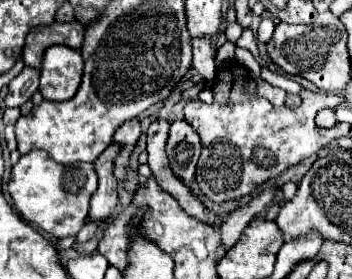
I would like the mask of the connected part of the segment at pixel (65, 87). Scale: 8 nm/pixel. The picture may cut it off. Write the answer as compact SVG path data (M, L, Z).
M51 46L43 56L39 92L45 100L63 102L75 96L83 74L83 58L69 46Z

